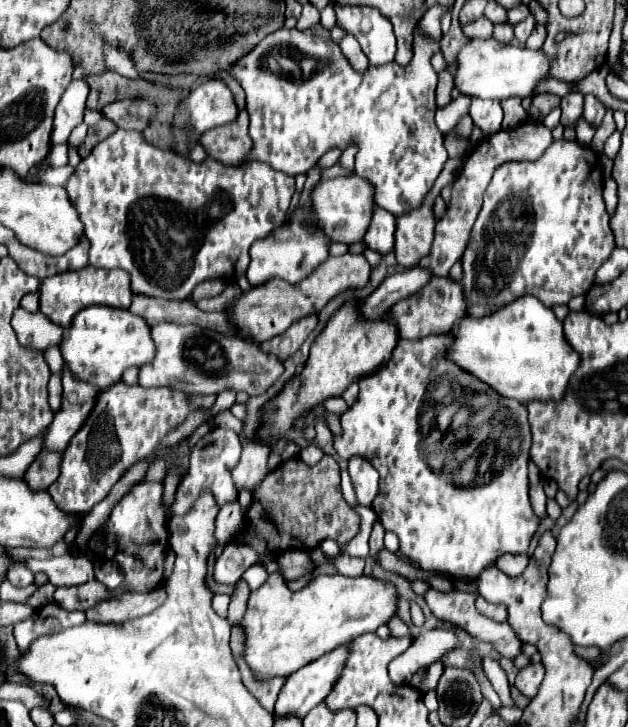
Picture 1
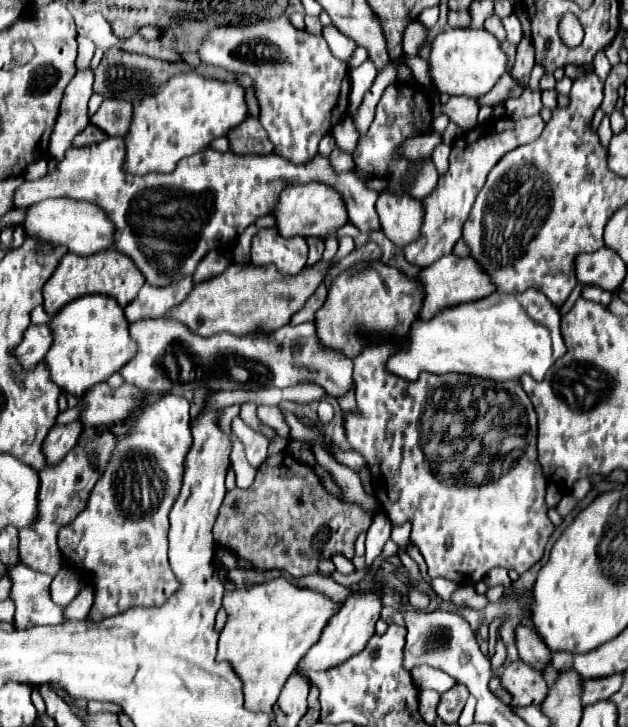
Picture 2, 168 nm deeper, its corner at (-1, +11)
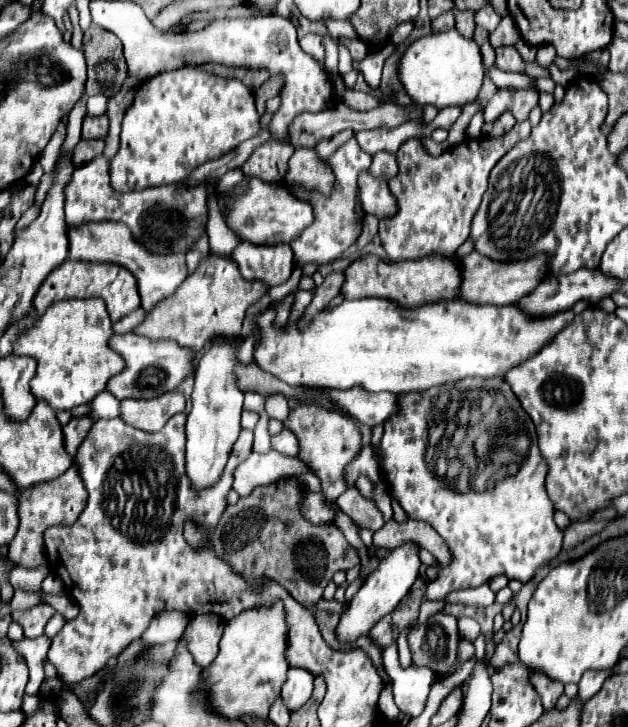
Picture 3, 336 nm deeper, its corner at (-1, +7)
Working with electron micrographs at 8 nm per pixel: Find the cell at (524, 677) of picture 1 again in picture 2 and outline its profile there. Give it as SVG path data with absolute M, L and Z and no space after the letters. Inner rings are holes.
M522 660L506 666L506 670L500 674L500 684L512 694L510 706L542 704L544 696L548 694L548 684L544 678Z

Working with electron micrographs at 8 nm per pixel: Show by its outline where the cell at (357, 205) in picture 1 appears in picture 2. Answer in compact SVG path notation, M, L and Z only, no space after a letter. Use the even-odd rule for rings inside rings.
M292 184L290 188L282 190L282 196L278 196L278 204L274 206L272 216L276 218L276 230L280 236L324 236L334 234L338 228L342 228L348 222L348 214L344 208L342 196L324 184Z

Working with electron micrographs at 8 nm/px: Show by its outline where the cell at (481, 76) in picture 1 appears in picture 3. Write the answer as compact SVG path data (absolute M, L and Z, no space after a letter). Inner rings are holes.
M458 30L432 32L430 36L412 42L404 52L400 60L400 78L416 104L434 104L438 108L464 106L474 102L482 88L484 64L480 46L470 38L464 38Z

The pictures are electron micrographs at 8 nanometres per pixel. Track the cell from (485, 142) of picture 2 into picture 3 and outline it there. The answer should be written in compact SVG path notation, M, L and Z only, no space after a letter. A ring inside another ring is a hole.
M528 120L518 122L504 136L466 138L438 158L426 154L420 140L406 140L396 152L400 172L388 182L398 200L398 212L392 218L380 220L378 232L388 258L394 262L418 260L432 254L450 258L470 236L470 222L488 188L490 170L508 150L512 150L520 140L526 140L530 132L532 126Z

